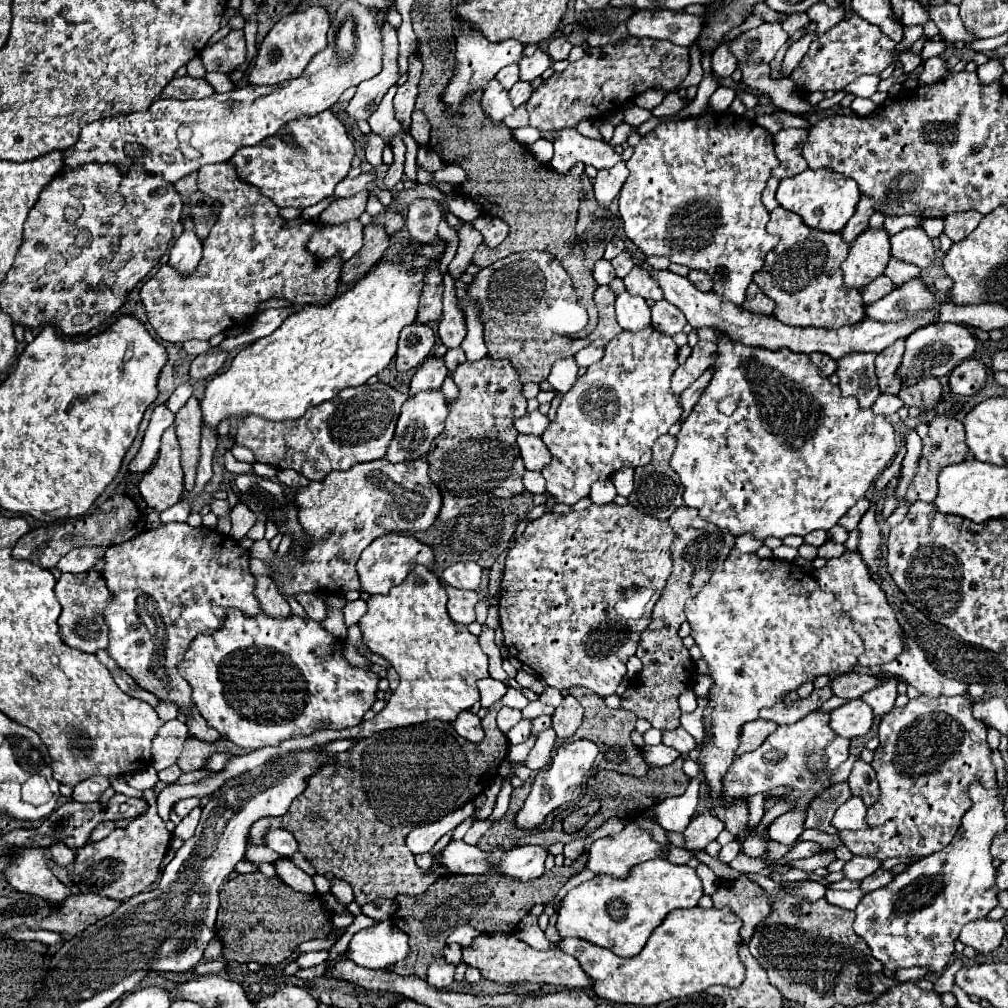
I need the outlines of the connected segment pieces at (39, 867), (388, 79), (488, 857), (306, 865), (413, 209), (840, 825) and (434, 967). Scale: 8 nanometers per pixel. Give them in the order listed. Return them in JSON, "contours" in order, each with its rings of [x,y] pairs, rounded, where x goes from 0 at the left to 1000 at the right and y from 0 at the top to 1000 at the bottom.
{"contours":[[[[30,840],[14,846],[16,854],[4,864],[4,868],[16,884],[34,886],[38,890],[44,890],[48,896],[62,896],[62,892],[71,886],[71,882],[60,876],[48,862],[42,842]]],[[[385,23],[383,27],[379,27],[379,47],[381,47],[379,70],[369,78],[359,80],[353,88],[353,94],[347,98],[343,106],[343,112],[351,120],[363,120],[373,108],[373,104],[379,100],[381,92],[395,80],[395,63],[393,63],[395,39],[393,39],[393,29],[387,27]]],[[[446,834],[440,844],[437,846],[437,856],[446,862],[446,866],[454,868],[478,868],[484,864],[492,864],[496,868],[504,868],[514,874],[526,874],[536,868],[540,868],[540,854],[542,854],[542,842],[534,838],[514,838],[508,842],[490,840],[488,844],[478,844],[472,838],[464,838],[460,834]]],[[[294,845],[289,851],[287,851],[295,860],[300,862],[308,869],[312,869],[313,867],[313,862],[310,860],[308,855],[300,848],[298,845]]],[[[429,197],[425,199],[413,199],[405,205],[405,215],[403,215],[403,225],[409,237],[415,239],[425,239],[427,243],[438,241],[435,235],[435,225],[437,221],[437,207]]],[[[843,791],[829,803],[825,811],[825,818],[829,822],[857,822],[859,820],[857,809],[859,809],[857,795],[851,791]]],[[[440,949],[433,951],[427,959],[425,959],[425,975],[433,981],[442,981],[448,973],[450,973],[450,955],[444,955]]]]}

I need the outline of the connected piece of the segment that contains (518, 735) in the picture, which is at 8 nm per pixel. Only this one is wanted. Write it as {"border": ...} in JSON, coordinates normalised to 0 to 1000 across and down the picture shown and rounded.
{"border":[[[518,713],[512,721],[508,721],[504,727],[502,727],[502,731],[504,731],[504,735],[506,737],[520,737],[522,733],[524,733],[524,729],[526,729],[526,721],[528,721],[528,715],[522,715],[522,713]]]}

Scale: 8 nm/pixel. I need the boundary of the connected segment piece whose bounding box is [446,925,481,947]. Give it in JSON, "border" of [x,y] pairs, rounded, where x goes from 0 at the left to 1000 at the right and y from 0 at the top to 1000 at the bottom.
{"border":[[[458,918],[458,920],[454,920],[454,922],[450,922],[446,928],[444,928],[444,936],[454,936],[454,938],[458,938],[458,939],[462,939],[462,938],[466,938],[468,936],[468,932],[473,930],[477,926],[475,924],[470,924],[468,920],[464,920],[464,918]]]}

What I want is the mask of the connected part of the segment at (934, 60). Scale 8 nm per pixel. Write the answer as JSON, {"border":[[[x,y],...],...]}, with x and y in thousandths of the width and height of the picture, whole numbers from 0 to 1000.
{"border":[[[923,57],[919,59],[919,74],[913,76],[913,82],[929,82],[937,76],[938,66],[937,66],[937,59],[935,57]]]}

